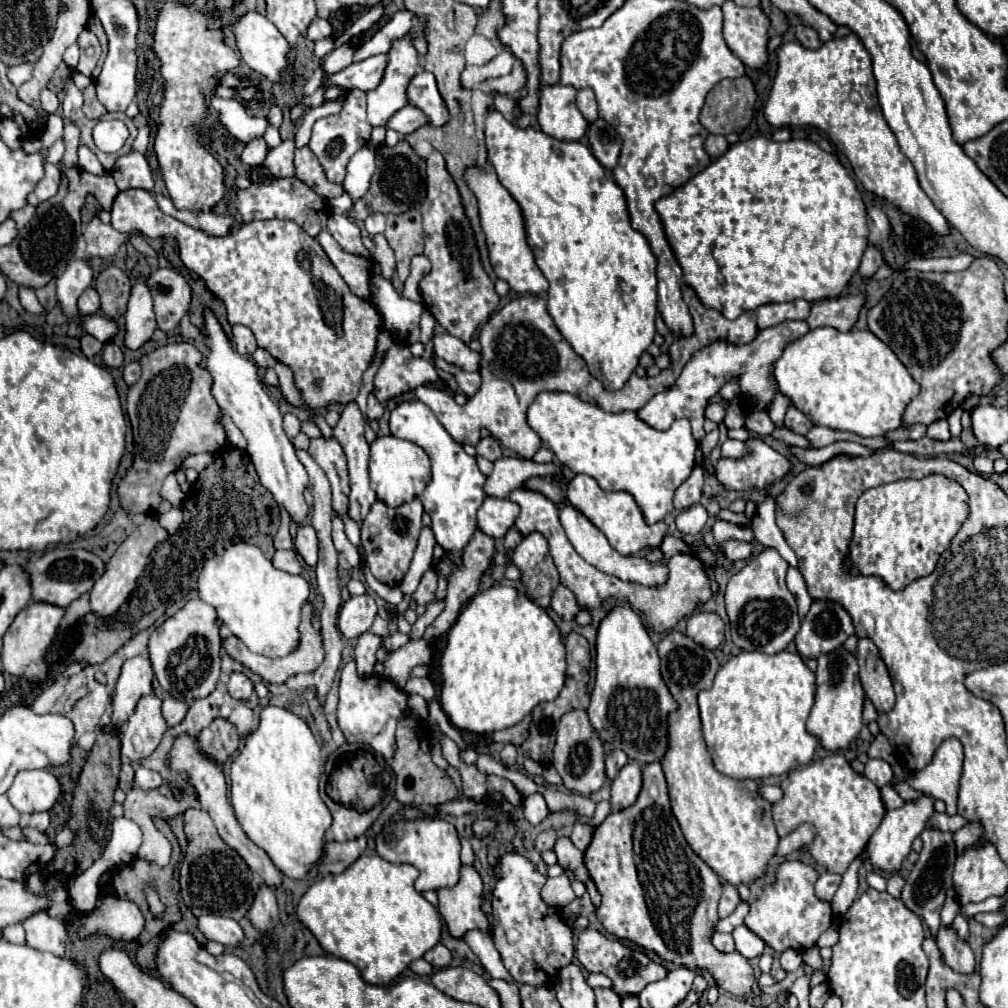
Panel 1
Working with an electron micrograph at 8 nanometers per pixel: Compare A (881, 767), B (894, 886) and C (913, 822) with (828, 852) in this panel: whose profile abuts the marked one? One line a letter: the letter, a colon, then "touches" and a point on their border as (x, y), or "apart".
A: touches (871, 781)
B: apart
C: touches (874, 831)

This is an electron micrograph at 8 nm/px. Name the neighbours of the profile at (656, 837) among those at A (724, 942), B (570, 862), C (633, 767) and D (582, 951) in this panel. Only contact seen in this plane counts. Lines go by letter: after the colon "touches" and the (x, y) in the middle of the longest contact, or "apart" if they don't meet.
A: touches (716, 947)
B: touches (585, 865)
C: touches (637, 796)
D: touches (614, 938)

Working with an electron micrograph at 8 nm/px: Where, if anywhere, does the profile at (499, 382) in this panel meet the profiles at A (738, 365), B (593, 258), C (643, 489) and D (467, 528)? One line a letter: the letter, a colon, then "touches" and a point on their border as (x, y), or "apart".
A: touches (691, 358)
B: touches (579, 355)
C: touches (573, 395)
D: touches (439, 421)

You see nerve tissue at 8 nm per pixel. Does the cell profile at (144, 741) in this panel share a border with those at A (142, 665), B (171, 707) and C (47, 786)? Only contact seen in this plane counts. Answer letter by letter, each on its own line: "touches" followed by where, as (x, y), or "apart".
A: touches (134, 707)
B: touches (163, 715)
C: apart

